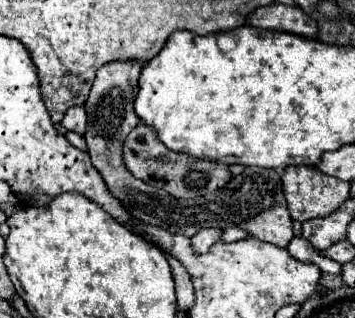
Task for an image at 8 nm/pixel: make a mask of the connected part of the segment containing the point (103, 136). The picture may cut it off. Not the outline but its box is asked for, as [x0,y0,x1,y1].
[84,60,294,248]

